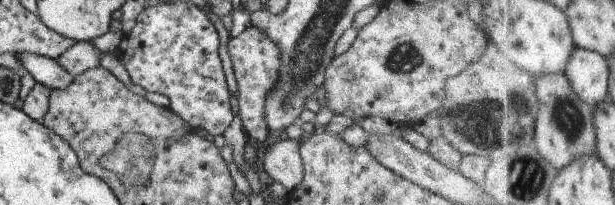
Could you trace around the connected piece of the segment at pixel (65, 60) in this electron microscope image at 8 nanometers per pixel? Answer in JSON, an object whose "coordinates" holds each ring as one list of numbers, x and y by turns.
{"coordinates":[[75,41,58,56,54,61,67,72,67,74,77,76,87,69,99,66,99,58,102,52,99,52,95,46,91,46,89,41]]}

